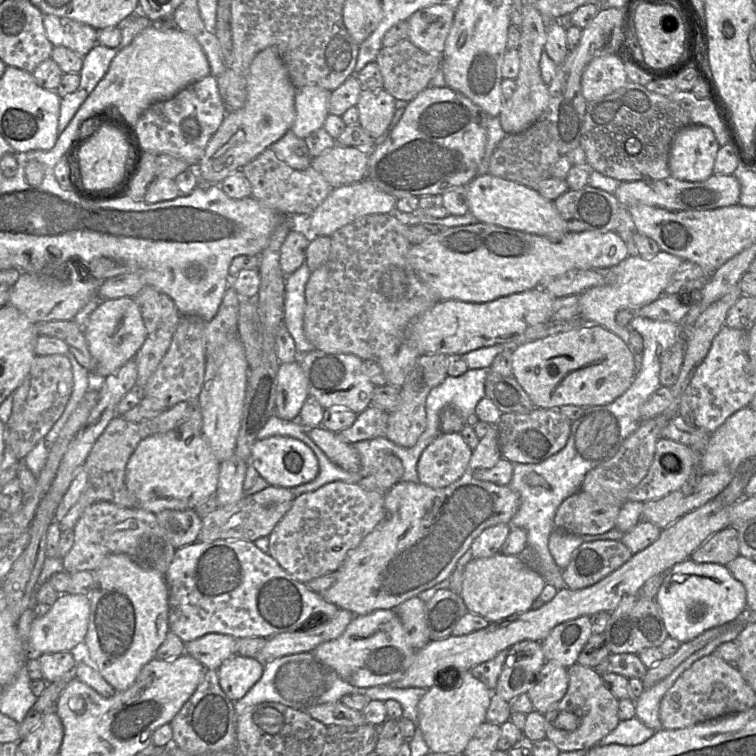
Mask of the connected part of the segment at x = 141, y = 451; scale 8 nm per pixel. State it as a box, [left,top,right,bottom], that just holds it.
[126,433,221,514]

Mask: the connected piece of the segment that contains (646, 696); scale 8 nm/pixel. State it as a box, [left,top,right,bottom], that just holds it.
[635,620,746,732]

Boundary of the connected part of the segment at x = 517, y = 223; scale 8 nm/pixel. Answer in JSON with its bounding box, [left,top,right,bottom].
[466,173,576,240]

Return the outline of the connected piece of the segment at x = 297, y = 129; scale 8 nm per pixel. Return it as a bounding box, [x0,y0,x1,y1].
[290,86,331,139]

